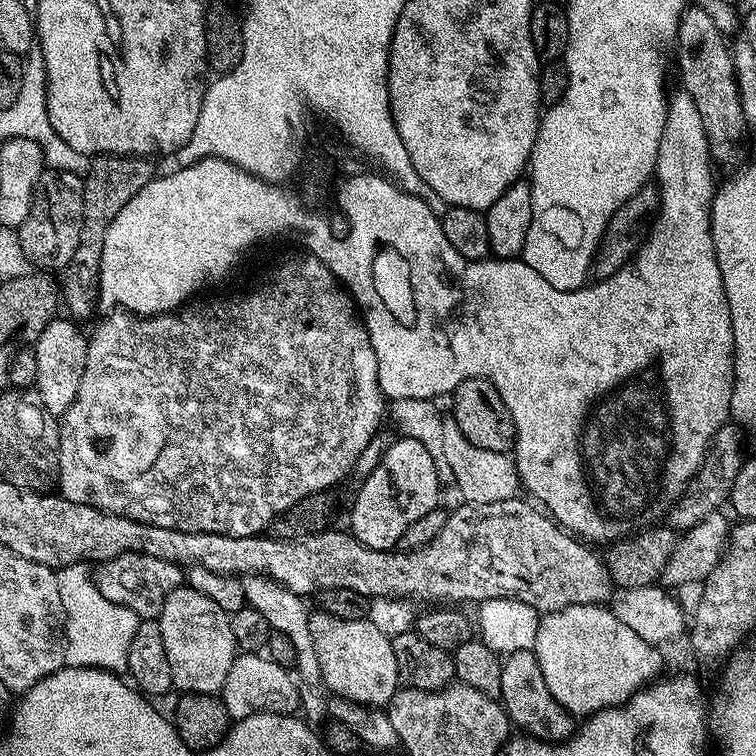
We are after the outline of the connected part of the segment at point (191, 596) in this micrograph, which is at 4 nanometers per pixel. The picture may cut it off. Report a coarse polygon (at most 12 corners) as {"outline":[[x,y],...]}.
{"outline":[[181,586],[158,619],[173,689],[219,693],[231,615]]}

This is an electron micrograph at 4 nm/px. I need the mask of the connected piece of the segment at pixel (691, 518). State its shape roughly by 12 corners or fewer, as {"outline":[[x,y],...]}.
{"outline":[[719,428],[668,513],[673,530],[703,524],[729,503],[746,459],[745,433]]}

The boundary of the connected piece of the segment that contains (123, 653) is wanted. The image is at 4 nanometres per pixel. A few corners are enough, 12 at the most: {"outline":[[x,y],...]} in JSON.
{"outline":[[84,564],[56,572],[64,658],[127,673],[141,617]]}

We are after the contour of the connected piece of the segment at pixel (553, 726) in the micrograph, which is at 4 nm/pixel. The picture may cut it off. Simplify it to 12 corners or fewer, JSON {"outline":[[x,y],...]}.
{"outline":[[532,648],[507,653],[498,699],[513,729],[549,742],[574,717]]}

